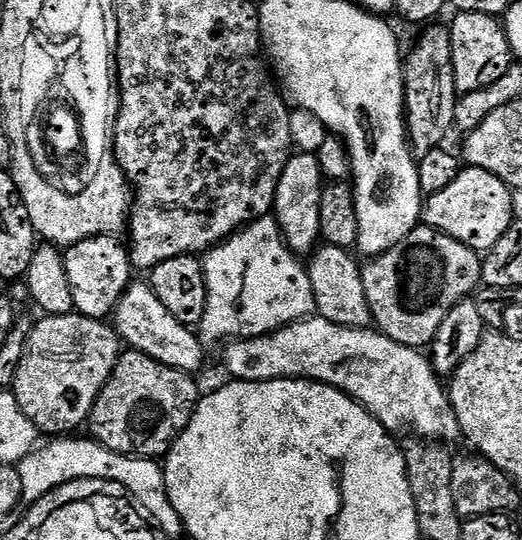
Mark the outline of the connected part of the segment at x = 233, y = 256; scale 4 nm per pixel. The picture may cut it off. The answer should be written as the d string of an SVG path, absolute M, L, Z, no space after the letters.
M270 215L253 221L246 228L238 230L234 236L227 237L222 244L214 246L204 257L208 299L206 314L200 326L201 336L207 342L262 337L265 333L274 333L285 325L311 316L315 312L316 295L312 291L307 266L300 262L302 261L287 245L275 218Z

